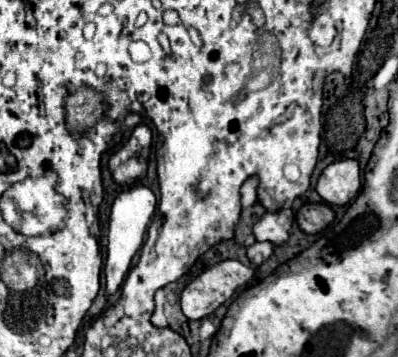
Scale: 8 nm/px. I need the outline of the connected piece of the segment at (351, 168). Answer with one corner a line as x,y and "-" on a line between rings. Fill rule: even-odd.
354,158
336,160
318,178
316,192
328,204
348,204
360,190
360,166

